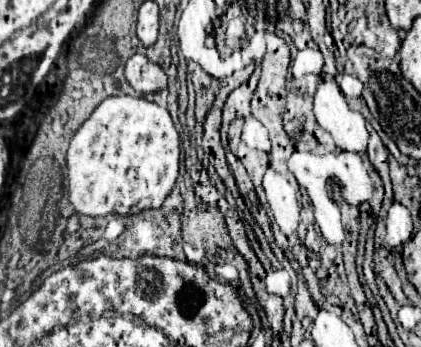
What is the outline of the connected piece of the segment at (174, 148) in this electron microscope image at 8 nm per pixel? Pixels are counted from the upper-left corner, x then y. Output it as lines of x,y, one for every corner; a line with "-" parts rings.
114,96
100,102
82,128
74,134
68,148
68,192
70,202
78,214
106,216
106,214
138,214
146,208
160,208
164,198
172,192
178,178
180,140
174,122
166,108
146,98

